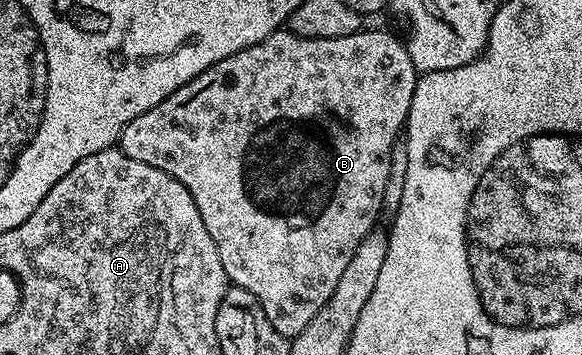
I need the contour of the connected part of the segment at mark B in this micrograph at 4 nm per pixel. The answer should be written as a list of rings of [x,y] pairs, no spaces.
[[[364,27],[354,35],[342,35],[342,39],[306,39],[302,35],[277,31],[262,39],[262,43],[254,43],[254,47],[246,47],[214,63],[202,71],[202,75],[190,79],[190,83],[178,87],[174,95],[162,99],[158,107],[150,107],[150,111],[142,111],[138,119],[130,119],[122,131],[118,148],[130,155],[130,159],[138,159],[138,163],[150,163],[150,167],[166,171],[166,175],[178,179],[178,183],[190,191],[202,215],[202,223],[206,223],[206,231],[210,231],[210,239],[214,239],[214,247],[218,247],[218,256],[222,258],[222,267],[226,267],[229,282],[250,291],[250,295],[258,299],[262,311],[266,311],[266,319],[274,323],[274,331],[291,339],[300,334],[302,327],[306,327],[322,307],[326,307],[326,299],[334,295],[342,270],[349,265],[354,251],[358,251],[358,243],[366,239],[370,230],[377,228],[379,221],[376,220],[382,217],[390,151],[408,124],[417,76],[414,63],[410,63],[407,44],[384,29]]]

